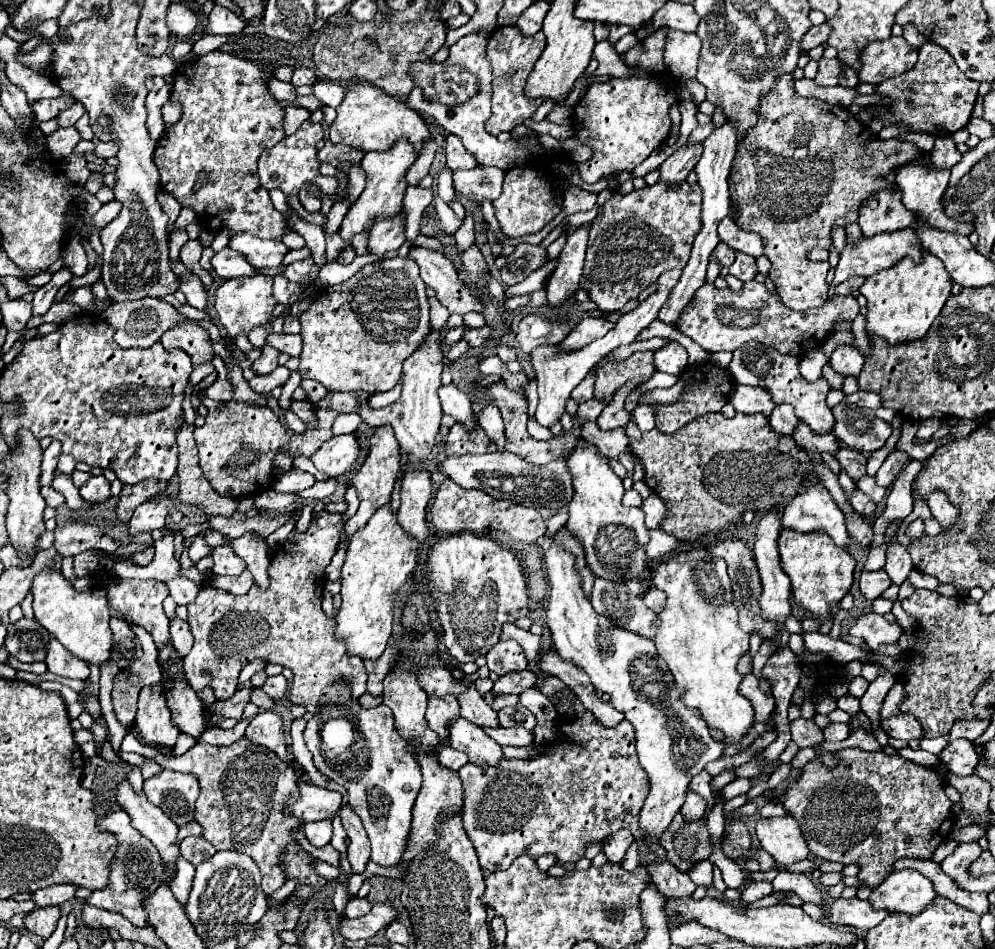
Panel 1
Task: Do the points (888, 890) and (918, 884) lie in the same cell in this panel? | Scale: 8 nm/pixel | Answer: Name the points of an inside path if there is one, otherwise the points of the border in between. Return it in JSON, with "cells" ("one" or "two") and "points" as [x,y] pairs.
{"cells":"one","points":[[897,881]]}

